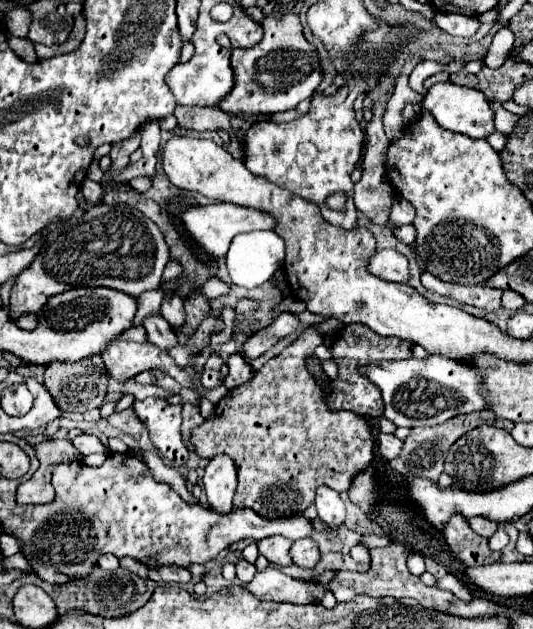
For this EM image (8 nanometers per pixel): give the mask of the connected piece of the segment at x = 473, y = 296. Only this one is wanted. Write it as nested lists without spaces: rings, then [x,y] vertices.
[[[422,272],[420,282],[426,290],[432,290],[436,294],[454,298],[462,304],[470,304],[476,308],[482,308],[486,312],[494,312],[500,308],[500,288],[488,288],[488,286],[462,286],[462,284],[448,284],[432,276],[430,272]]]

